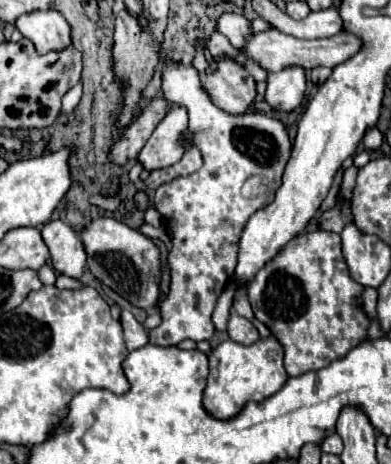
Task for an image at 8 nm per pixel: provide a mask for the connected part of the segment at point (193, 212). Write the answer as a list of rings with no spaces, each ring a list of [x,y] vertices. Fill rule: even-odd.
[[[165,60],[163,70],[161,70],[163,96],[171,100],[173,104],[183,106],[187,110],[189,132],[193,136],[193,144],[203,154],[203,166],[189,176],[179,176],[171,182],[165,182],[163,186],[157,188],[155,198],[153,198],[157,212],[163,216],[165,226],[169,226],[171,230],[171,242],[173,242],[173,248],[167,254],[167,266],[171,272],[169,294],[159,304],[161,324],[149,330],[149,344],[155,344],[155,346],[175,346],[187,338],[201,342],[213,336],[215,326],[211,322],[211,314],[213,314],[219,294],[225,290],[225,286],[229,284],[229,278],[233,276],[233,270],[237,264],[239,236],[247,220],[257,210],[273,202],[275,190],[281,186],[281,174],[291,156],[291,142],[289,142],[287,130],[277,118],[271,118],[263,112],[247,112],[241,116],[231,116],[209,100],[209,96],[203,92],[199,82],[201,82],[199,72],[193,66]],[[249,180],[257,180],[257,182],[263,180],[261,182],[263,188],[261,186],[247,188],[247,184],[251,184]]]

